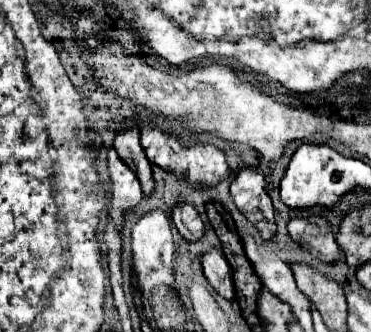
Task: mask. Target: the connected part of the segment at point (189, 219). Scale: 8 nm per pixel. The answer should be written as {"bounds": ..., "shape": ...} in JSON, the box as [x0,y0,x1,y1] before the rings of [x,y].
{"bounds":[171,202,205,240],"shape":[[[177,202],[171,210],[171,220],[177,226],[179,234],[183,234],[185,240],[197,240],[205,232],[205,226],[203,226],[197,210],[191,208],[189,202]]]}

